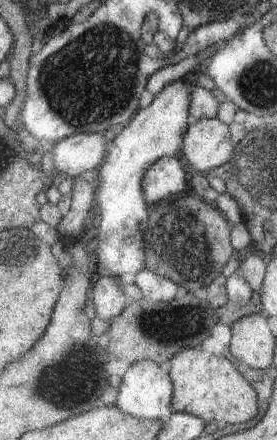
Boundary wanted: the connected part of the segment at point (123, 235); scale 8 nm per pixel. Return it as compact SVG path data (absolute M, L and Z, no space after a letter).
M194 73L178 79L164 87L151 104L141 109L132 121L116 136L109 148L106 162L98 169L96 181L96 206L94 222L98 228L98 245L93 255L98 260L96 267L100 272L112 274L116 277L132 279L138 272L146 268L146 244L144 244L144 228L150 220L148 200L144 196L143 180L146 172L164 156L182 157L184 136L188 132L193 120L190 116L190 92L194 90Z

